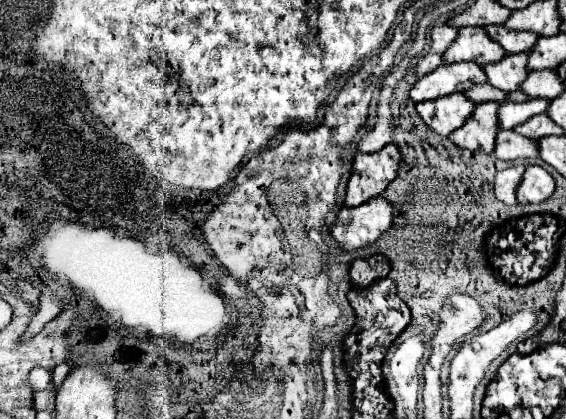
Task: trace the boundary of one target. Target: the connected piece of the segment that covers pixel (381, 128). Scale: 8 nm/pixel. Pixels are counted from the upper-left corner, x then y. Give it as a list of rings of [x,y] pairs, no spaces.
[[[392,72],[386,78],[382,92],[380,92],[380,100],[378,100],[378,114],[376,114],[376,122],[374,126],[368,130],[368,134],[364,138],[360,138],[360,142],[356,144],[358,152],[374,152],[384,148],[390,142],[392,136],[392,120],[390,120],[390,106],[388,106],[388,98],[392,94],[392,88],[396,84],[396,80],[400,78],[398,72]]]

